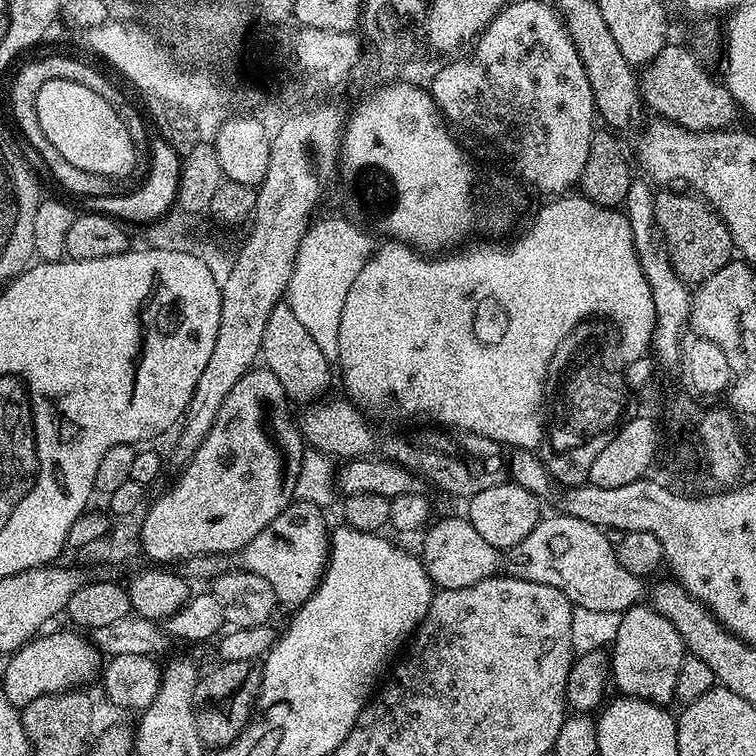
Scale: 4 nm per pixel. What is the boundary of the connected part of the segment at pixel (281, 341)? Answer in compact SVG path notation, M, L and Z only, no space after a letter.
M287 302L276 304L270 310L270 318L266 321L266 330L262 334L260 347L263 367L268 368L282 382L284 393L289 401L300 403L300 406L309 402L316 402L325 395L323 393L334 380L334 368L328 361L318 343L314 342L306 326L298 320Z

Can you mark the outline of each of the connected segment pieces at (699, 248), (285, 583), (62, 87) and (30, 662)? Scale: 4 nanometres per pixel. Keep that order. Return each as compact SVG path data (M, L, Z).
M660 190L654 202L656 229L664 237L670 262L678 278L689 286L701 284L706 278L718 274L722 266L734 256L732 235L722 218L699 196L687 190Z
M293 502L289 504L262 534L256 534L240 552L235 553L235 567L241 572L258 574L270 582L274 590L277 605L281 609L301 608L314 594L328 567L328 549L330 547L330 527L324 521L325 514L318 505Z
M69 80L46 82L46 86L42 86L42 90L38 90L37 106L38 126L42 126L42 134L46 134L52 149L58 154L62 154L62 158L66 158L66 162L78 166L78 170L86 170L90 174L102 174L113 178L128 176L135 170L136 144L132 141L131 130L124 125L125 117L118 115L115 106L106 102L105 98L94 94L93 90Z
M79 631L52 632L49 636L37 635L7 657L8 665L4 668L2 691L17 710L22 710L34 698L42 698L47 692L67 692L88 686L92 679L97 679L102 668L101 653L96 651L91 639L84 640Z

